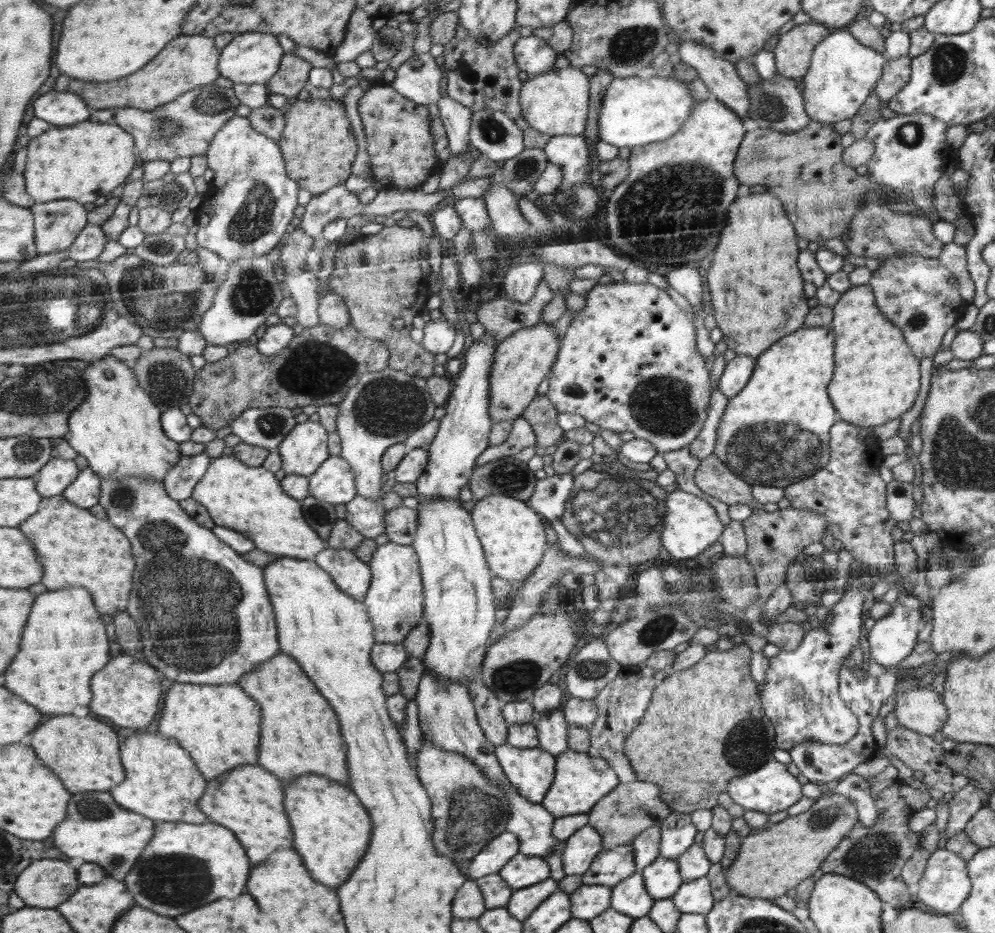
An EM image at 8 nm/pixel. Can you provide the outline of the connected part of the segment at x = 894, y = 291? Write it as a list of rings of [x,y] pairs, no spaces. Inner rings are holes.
[[[920,254],[886,257],[880,262],[878,268],[872,271],[869,284],[874,291],[875,303],[880,312],[883,312],[887,320],[892,321],[902,330],[912,355],[920,359],[934,357],[946,330],[955,327],[969,303],[964,302],[962,295],[958,292],[958,280],[952,276],[952,272],[937,257],[927,257]]]

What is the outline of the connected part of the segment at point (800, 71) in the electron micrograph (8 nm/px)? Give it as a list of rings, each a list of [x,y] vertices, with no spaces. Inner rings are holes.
[[[806,22],[799,25],[793,25],[781,32],[781,36],[773,50],[775,56],[775,66],[777,74],[788,77],[790,79],[797,80],[807,74],[810,70],[811,58],[814,54],[815,47],[820,42],[823,42],[828,35],[832,33],[832,30],[836,28],[826,28],[827,25],[822,26],[822,23],[818,22]]]

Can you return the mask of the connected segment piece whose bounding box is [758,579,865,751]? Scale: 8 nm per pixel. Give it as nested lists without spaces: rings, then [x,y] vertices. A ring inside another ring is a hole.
[[[853,580],[845,587],[844,597],[832,608],[833,621],[829,625],[815,623],[813,629],[806,632],[796,649],[782,651],[769,658],[764,681],[758,684],[760,702],[766,716],[776,727],[778,748],[789,751],[804,740],[814,740],[820,744],[844,744],[848,742],[859,728],[857,716],[838,695],[838,674],[842,662],[850,658],[850,652],[858,646],[862,632],[862,608],[864,608],[864,582]]]

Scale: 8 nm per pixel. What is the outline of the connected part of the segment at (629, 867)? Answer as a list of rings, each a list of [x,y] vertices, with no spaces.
[[[632,843],[602,851],[591,865],[590,870],[582,875],[584,885],[600,884],[616,886],[636,871],[635,854]]]

